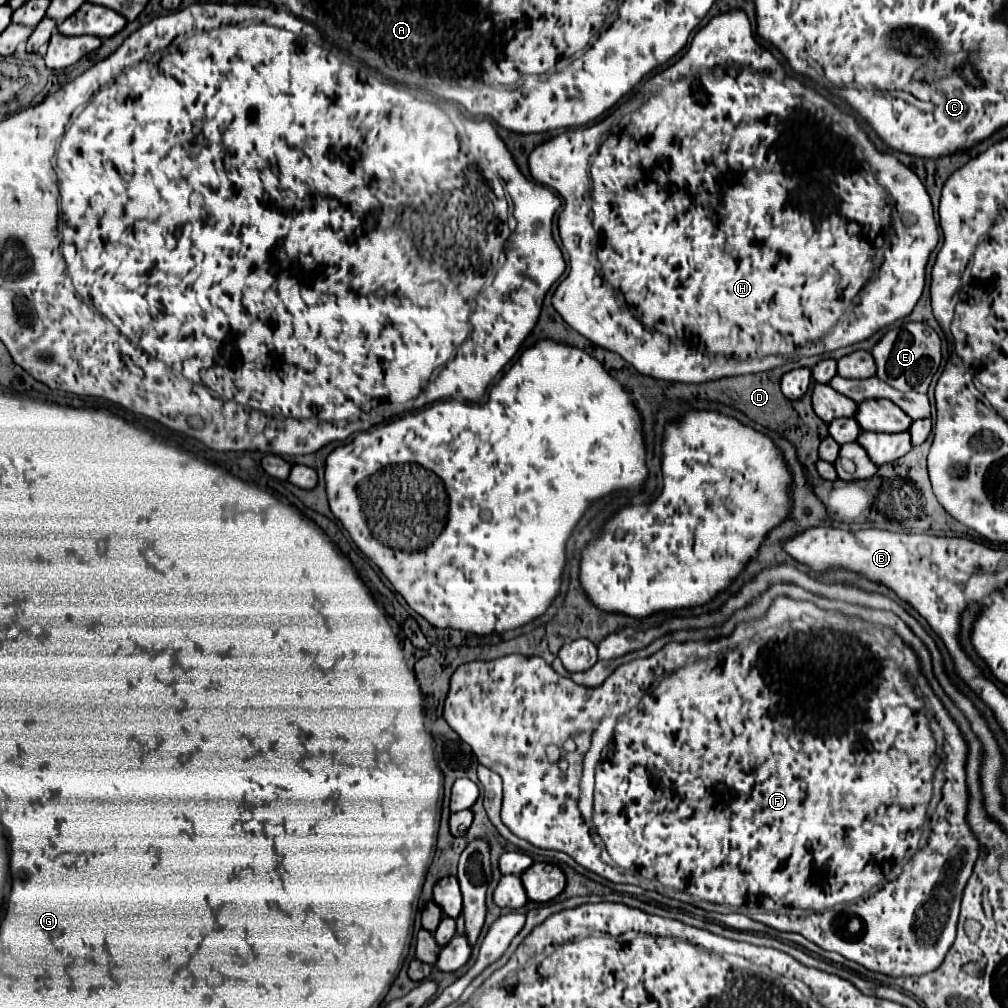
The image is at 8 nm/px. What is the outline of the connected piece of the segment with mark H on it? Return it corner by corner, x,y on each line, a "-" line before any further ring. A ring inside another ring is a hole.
734,10
734,12
728,12
728,14
720,14
720,16
712,18
710,24
706,24
704,28
700,28
700,30
696,32
696,36
694,36
692,42
690,42
688,52
686,52
672,68
668,68
666,74
662,74
662,80
660,80
660,86
658,86
660,96
650,96
648,104
644,104
646,112
644,112
644,110
640,112
640,110
636,108
630,116
622,116
622,118
618,118
618,120
608,118
608,120
598,122
598,124
602,124
602,128
576,128
576,130
568,130
568,132
564,132
564,134
560,134
560,136
556,136
556,138
548,140
546,144
534,148
532,154
530,154
530,158
528,158
528,162
530,162
530,172
532,172
534,180
538,180
540,184
546,184
546,186
550,186
550,188
554,188
554,190
564,198
564,202
566,202
566,206
564,206
564,210
562,210
562,214
560,214
560,220
558,220
558,230
560,230
562,246
566,248
568,258
570,258
570,276
556,288
556,292
554,292
554,296
552,296
554,308
558,310
558,314
560,314
560,316
562,316
576,332
580,332
582,336
586,336
586,338
588,338
590,342
594,342
596,346
602,346
602,348
606,348
606,350
610,350
610,352
620,354
628,364
632,364
632,366
634,366
638,372
642,372
642,374
648,374
648,376
660,378
660,380
686,382
686,384
700,384
700,382
716,380
716,378
724,378
724,376
740,376
740,374
756,374
756,372
764,372
764,370
771,370
777,367
778,364
782,364
782,362
786,362
786,360
792,360
793,358
799,359
802,358
802,356
812,356
812,354
822,354
822,352
830,352
830,350
838,350
838,348
844,348
844,346
852,346
852,344
856,344
856,342
862,342
862,340
870,338
874,332
878,332
880,328
884,328
884,326
896,322
898,318
908,316
908,314
912,312
912,308
916,306
918,298
922,296
922,290
924,290
924,268
926,268
926,262
928,262
930,252
932,252
932,250
936,248
936,244
938,244
938,228
936,228
936,222
934,222
932,202
930,202
930,196
928,196
924,184
922,184
920,178
918,178
908,166
904,166
898,158
894,158
892,154
880,154
880,152
876,152
874,146
868,142
866,134
862,132
862,128
858,126
858,122
856,122
856,118
854,118
852,114
840,110
840,108
834,106
828,98
816,94
814,90
806,90
806,88
804,88
804,96
794,96
794,94
788,90
788,86
784,84
786,80
792,80
792,78
788,78
788,76
784,76
784,74
782,74
782,78
774,78
774,74
772,74
772,64
774,64
774,66
778,64
776,58
774,58
770,52
762,50
762,48
756,44
754,36
752,36
752,30
750,30
750,20
748,20
748,16
746,16
742,10
-
750,64
764,64
764,66
768,66
768,70
762,72
762,74
758,74
758,72
752,72
-
696,70
712,70
712,72
710,72
710,74
712,74
712,82
710,82
710,78
704,78
704,82
702,82
702,72
700,72
698,82
692,80
692,82
694,82
694,94
690,92
690,98
692,98
692,100
690,100
690,102
678,102
678,104
674,104
674,92
670,92
670,88
666,88
666,86
676,84
680,78
686,78
688,74
692,74
692,72
696,72
-
592,156
594,156
594,164
592,164
594,188
592,188
592,178
590,178
590,158
592,158
-
598,234
602,236
602,242
604,242
604,244
602,244
602,254
600,254
600,256
598,256
598,244
596,244
596,236
598,236

